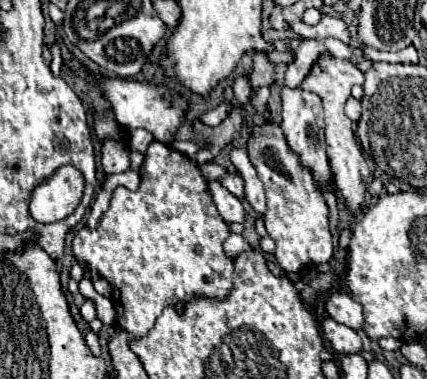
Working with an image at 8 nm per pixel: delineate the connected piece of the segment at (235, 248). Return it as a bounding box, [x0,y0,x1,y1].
[225,236,253,256]

